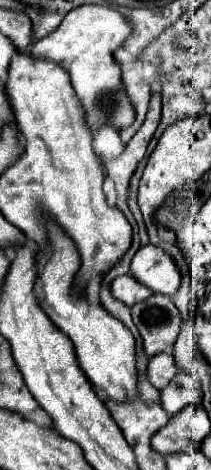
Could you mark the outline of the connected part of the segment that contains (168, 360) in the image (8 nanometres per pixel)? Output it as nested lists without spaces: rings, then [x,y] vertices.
[[[166,352],[152,356],[148,362],[148,368],[146,368],[146,376],[148,376],[150,384],[156,386],[158,390],[162,390],[178,372],[180,372],[180,368],[176,366],[172,354],[166,354]]]

